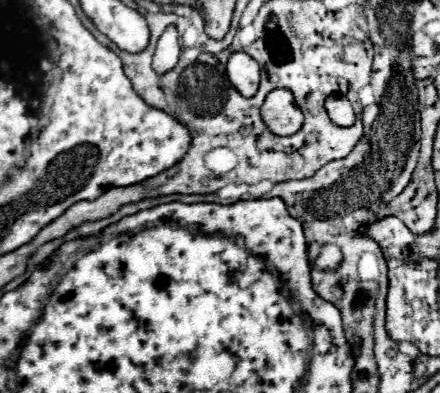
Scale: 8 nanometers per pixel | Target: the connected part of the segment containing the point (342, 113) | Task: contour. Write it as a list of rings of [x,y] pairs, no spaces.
[[[328,95],[326,97],[326,111],[330,119],[340,127],[350,127],[356,121],[352,103],[344,95]]]

